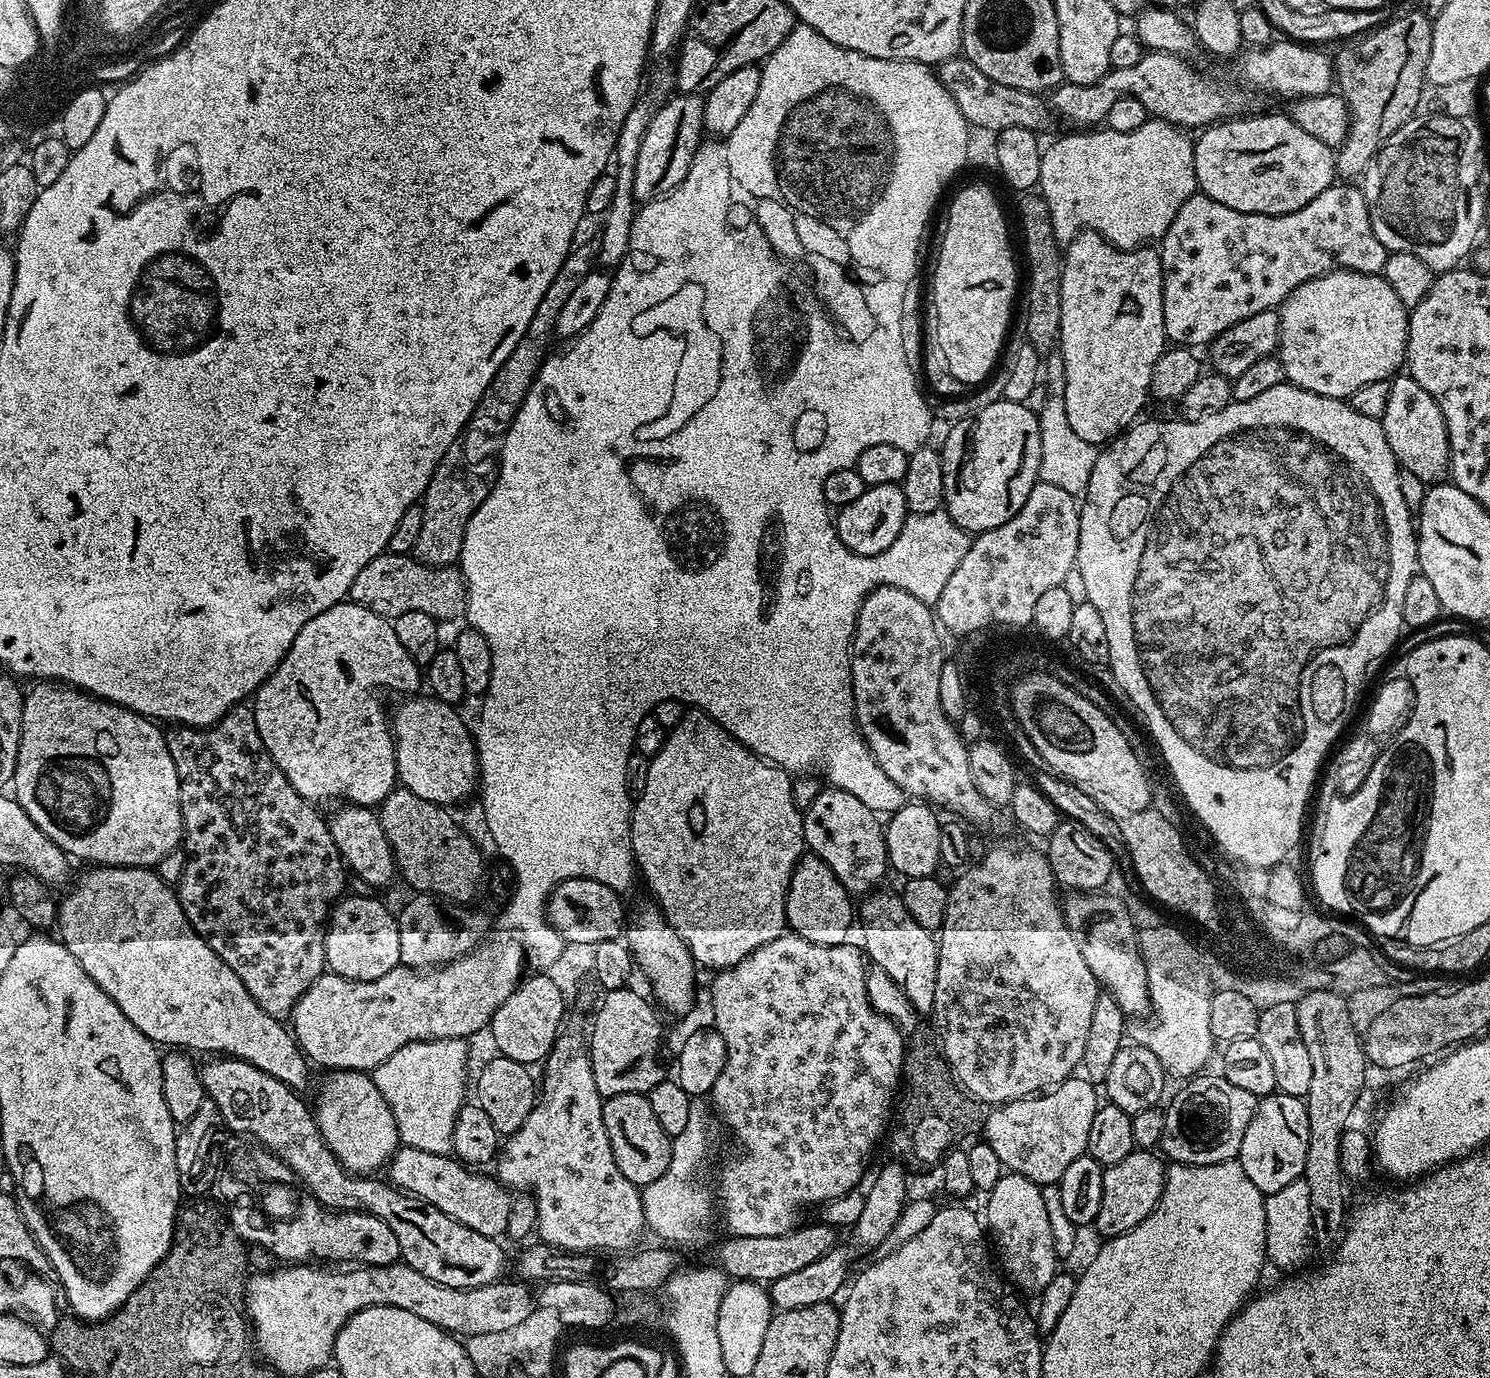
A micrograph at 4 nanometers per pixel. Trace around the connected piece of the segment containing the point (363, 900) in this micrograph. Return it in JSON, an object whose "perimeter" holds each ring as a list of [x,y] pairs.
{"perimeter":[[[345,895],[336,901],[324,934],[324,962],[333,976],[373,980],[400,964],[400,921],[372,896]]]}

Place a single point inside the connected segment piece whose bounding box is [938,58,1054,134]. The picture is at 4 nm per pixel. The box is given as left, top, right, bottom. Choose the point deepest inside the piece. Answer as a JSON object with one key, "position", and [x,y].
{"position":[986,104]}

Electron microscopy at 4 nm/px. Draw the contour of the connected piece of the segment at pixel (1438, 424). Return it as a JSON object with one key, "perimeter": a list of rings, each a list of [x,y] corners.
{"perimeter":[[[1400,374],[1390,383],[1390,398],[1386,402],[1386,414],[1382,417],[1386,442],[1390,442],[1390,450],[1394,450],[1396,463],[1401,469],[1422,478],[1425,486],[1439,484],[1449,475],[1448,459],[1450,458],[1450,442],[1446,422],[1442,418],[1442,410],[1438,410],[1438,402],[1414,382],[1414,378],[1407,374]]]}

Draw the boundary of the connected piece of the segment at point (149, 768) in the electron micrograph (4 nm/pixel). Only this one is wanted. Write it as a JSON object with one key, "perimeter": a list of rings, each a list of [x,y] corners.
{"perimeter":[[[36,682],[32,689],[24,692],[22,706],[22,730],[20,731],[20,745],[16,759],[16,775],[14,777],[14,799],[20,803],[22,810],[30,814],[34,826],[42,830],[69,857],[89,860],[92,866],[106,868],[152,868],[170,850],[181,847],[184,838],[182,826],[182,810],[180,809],[180,787],[178,786],[178,770],[174,770],[174,758],[170,758],[167,735],[161,725],[146,716],[140,716],[129,708],[120,704],[111,704],[108,700],[101,700],[90,696],[86,692],[74,688],[70,684],[59,682]]]}

